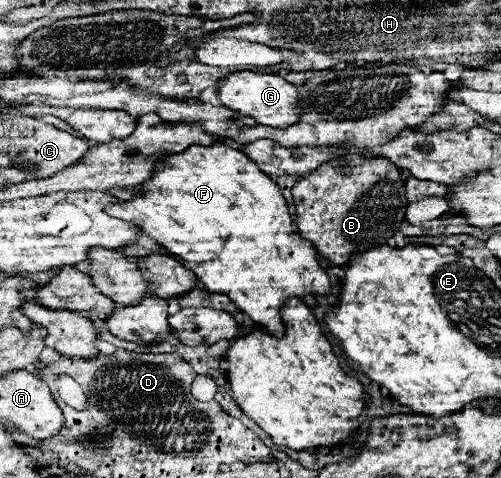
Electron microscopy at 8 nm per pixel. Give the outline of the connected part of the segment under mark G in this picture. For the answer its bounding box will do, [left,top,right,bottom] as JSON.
[218,70,302,128]

